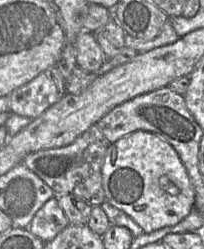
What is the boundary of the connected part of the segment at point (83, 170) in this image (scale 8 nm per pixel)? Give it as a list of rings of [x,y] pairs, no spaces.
[[[94,124],[71,144],[29,153],[21,163],[42,179],[55,195],[71,194],[91,206],[101,206],[105,201],[101,169],[109,145],[102,131]]]

